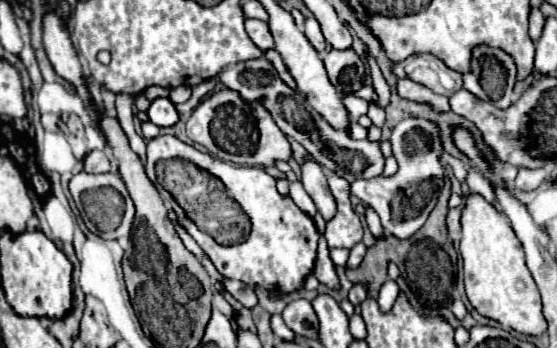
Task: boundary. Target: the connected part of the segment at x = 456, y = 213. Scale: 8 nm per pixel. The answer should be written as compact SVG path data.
M460 205L456 209L450 209L448 211L448 219L446 219L448 231L450 231L450 237L452 237L454 245L460 241L460 215L462 215L462 209L464 209L464 205Z

